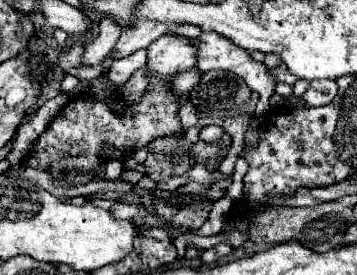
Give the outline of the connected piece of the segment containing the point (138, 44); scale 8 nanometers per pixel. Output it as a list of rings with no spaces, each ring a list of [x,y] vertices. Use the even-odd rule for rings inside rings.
[[[136,20],[136,26],[126,28],[114,46],[114,58],[126,58],[140,48],[146,48],[152,40],[164,36],[168,30],[178,28],[178,24],[162,24],[162,22],[144,22]]]

